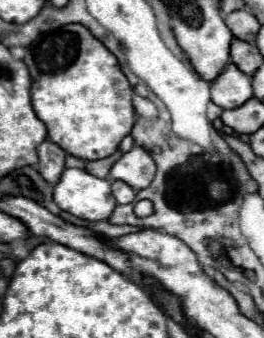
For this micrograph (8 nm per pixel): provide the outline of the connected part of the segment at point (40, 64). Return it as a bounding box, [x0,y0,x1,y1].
[25,23,135,161]

